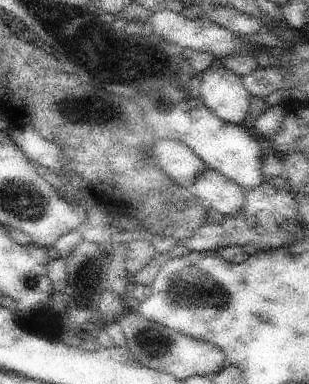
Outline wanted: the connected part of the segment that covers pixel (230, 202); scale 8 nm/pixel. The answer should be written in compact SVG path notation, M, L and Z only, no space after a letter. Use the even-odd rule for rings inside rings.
M206 167L194 179L192 186L198 199L223 214L223 216L239 213L245 205L245 192L242 187L217 170Z

